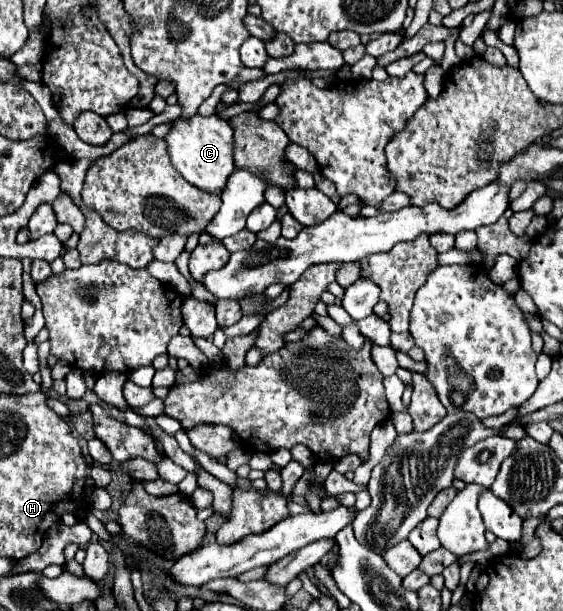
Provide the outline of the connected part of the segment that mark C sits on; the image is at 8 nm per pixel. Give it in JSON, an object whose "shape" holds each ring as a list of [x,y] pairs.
{"shape":[[[195,114],[191,120],[175,120],[171,132],[165,136],[165,142],[175,170],[189,184],[197,186],[203,192],[221,194],[227,184],[227,178],[231,176],[231,172],[237,170],[233,162],[233,130],[229,122],[217,116],[203,118]]]}

